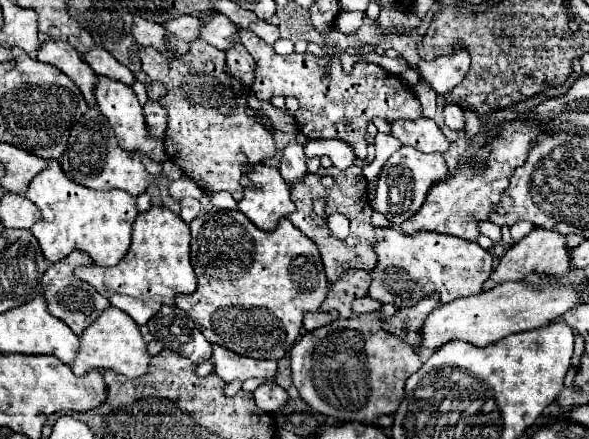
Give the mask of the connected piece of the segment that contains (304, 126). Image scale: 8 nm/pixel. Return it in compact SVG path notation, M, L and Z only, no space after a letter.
M239 29L239 39L241 45L253 55L257 69L255 69L255 83L253 83L253 93L257 99L271 99L275 95L293 95L299 99L299 111L295 111L295 123L299 131L309 137L309 139L341 139L349 143L357 159L367 159L367 123L371 123L375 117L385 119L387 123L399 121L399 119L419 119L421 117L421 103L413 95L413 91L405 85L403 79L397 75L391 75L383 71L379 65L367 63L367 61L357 61L353 71L347 75L343 73L341 61L339 59L327 59L327 57L315 57L311 53L291 53L291 55L277 55L271 45L267 45L263 39L255 37L255 33L247 29Z

